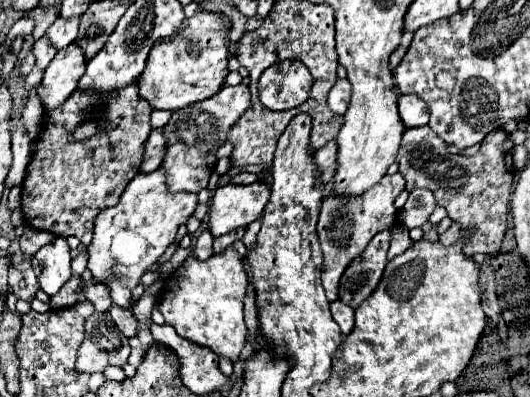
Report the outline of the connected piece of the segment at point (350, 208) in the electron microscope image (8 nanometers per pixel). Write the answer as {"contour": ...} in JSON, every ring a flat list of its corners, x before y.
{"contour":[[401,173,385,175,381,183,371,187,367,193,353,197,353,199,341,199,333,195,325,195,321,205,321,215,317,223,319,243,323,251,323,269,321,269,321,281,327,293,329,301,337,299,337,287,339,279,345,271,345,267,361,255,361,251,367,247,367,243,383,229,389,229,397,221,397,209,395,209,395,197,405,189,405,179]]}

